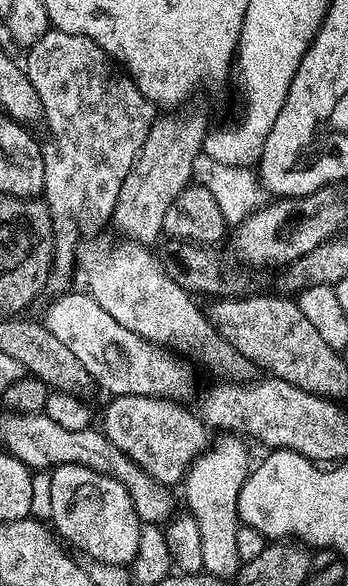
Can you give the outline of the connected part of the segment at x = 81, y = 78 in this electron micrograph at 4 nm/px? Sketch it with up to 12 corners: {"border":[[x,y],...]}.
{"border":[[90,38],[27,52],[56,232],[46,288],[80,231],[111,221],[158,108]]}

